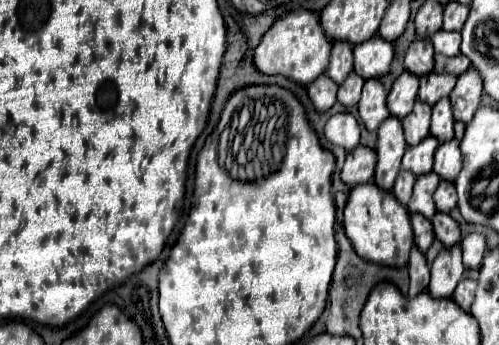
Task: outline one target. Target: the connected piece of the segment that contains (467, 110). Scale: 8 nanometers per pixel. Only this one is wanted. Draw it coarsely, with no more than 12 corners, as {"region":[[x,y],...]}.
{"region":[[475,68],[457,78],[451,92],[455,120],[467,124],[481,102]]}

